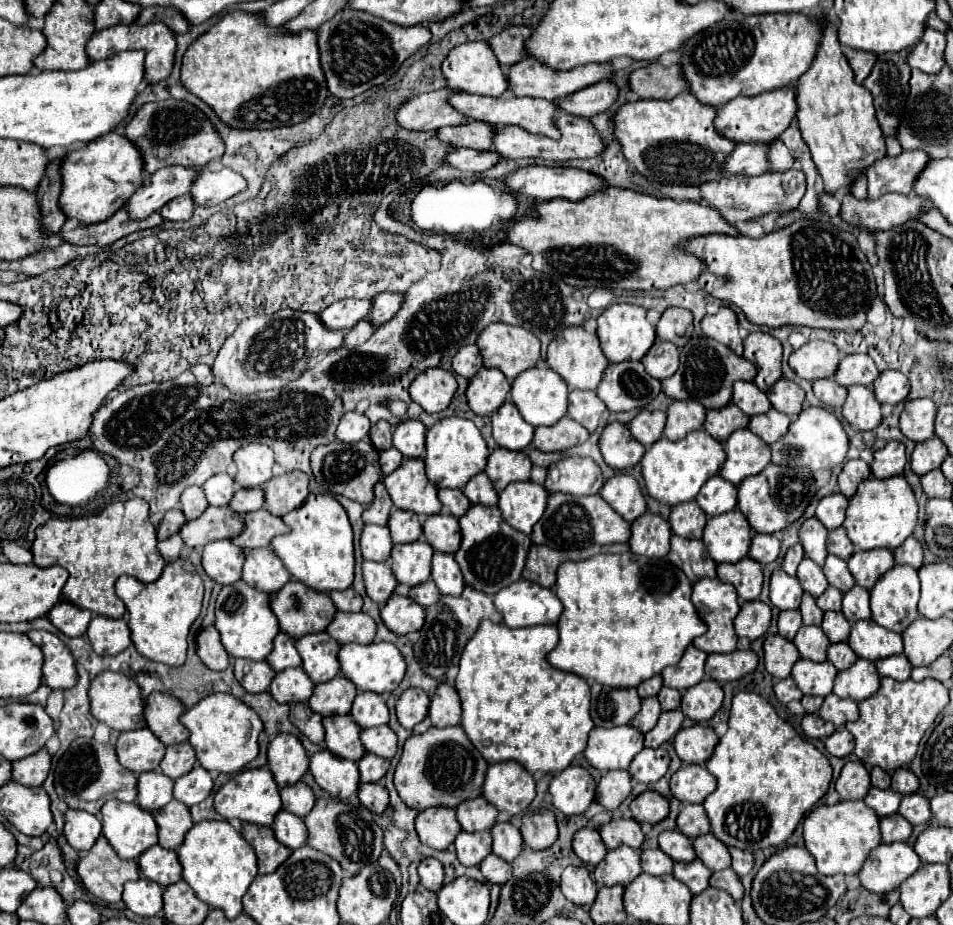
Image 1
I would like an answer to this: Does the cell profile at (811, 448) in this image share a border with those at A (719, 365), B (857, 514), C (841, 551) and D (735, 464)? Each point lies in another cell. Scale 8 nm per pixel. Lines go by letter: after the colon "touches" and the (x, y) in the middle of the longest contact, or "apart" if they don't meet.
A: apart
B: apart
C: apart
D: touches (770, 453)

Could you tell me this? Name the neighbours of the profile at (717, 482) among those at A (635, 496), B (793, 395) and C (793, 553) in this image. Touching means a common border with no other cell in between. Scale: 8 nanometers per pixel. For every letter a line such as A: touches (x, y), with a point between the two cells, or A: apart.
A: apart
B: apart
C: apart

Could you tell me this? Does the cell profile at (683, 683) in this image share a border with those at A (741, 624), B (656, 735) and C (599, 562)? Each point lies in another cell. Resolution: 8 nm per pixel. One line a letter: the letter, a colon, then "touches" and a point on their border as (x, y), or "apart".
A: apart
B: apart
C: touches (676, 663)

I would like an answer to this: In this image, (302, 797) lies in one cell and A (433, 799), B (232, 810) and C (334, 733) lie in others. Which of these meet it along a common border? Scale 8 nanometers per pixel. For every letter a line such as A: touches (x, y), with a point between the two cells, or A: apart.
A: apart
B: touches (280, 798)
C: apart

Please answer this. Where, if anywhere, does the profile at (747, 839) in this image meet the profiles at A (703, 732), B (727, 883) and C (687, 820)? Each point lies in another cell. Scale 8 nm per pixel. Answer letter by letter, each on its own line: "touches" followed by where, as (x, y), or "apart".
A: touches (712, 752)
B: apart
C: touches (707, 817)

